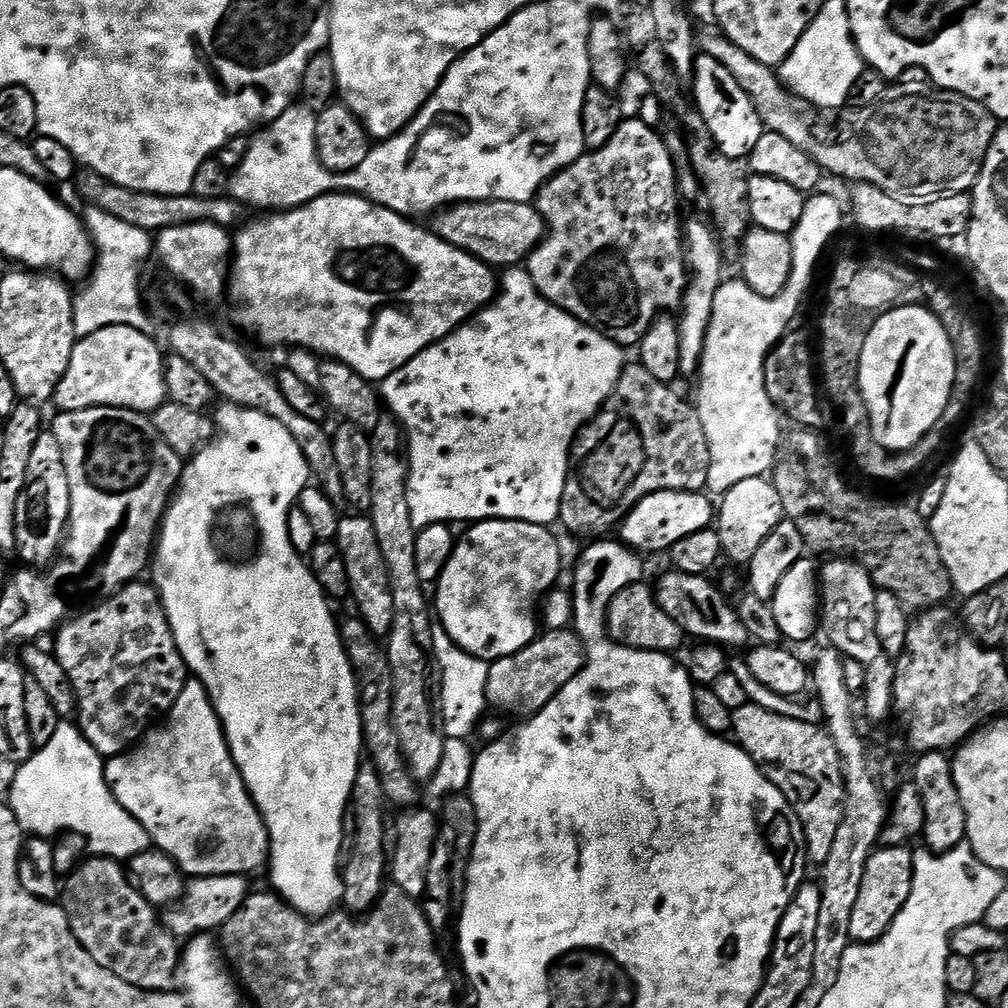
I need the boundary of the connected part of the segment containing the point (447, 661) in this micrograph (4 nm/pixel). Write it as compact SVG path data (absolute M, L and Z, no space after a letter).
M439 618L431 622L431 633L434 639L434 652L437 671L440 678L440 708L444 734L450 739L469 739L477 731L488 708L485 698L486 678L489 677L489 663L477 659L462 650L447 634Z

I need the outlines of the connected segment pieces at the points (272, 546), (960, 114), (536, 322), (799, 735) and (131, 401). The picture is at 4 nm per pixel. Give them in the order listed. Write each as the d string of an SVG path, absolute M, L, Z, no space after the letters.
M224 407L228 408L221 410L220 424L218 420L218 428L224 433L209 448L201 447L183 465L179 485L164 512L164 519L160 521L160 530L154 545L154 559L150 564L150 580L160 593L164 613L170 622L170 630L184 659L184 665L195 679L202 682L202 686L206 686L214 710L224 726L228 749L232 751L244 784L268 828L269 857L266 864L269 869L272 867L271 887L303 916L319 918L329 915L344 898L342 849L346 844L346 809L352 798L354 778L362 767L360 752L362 756L365 751L364 727L360 721L360 694L356 691L356 676L352 673L352 663L348 660L340 637L340 624L332 617L332 608L328 605L329 597L324 587L314 578L305 557L296 553L290 542L288 515L292 508L297 507L302 490L310 484L306 458L300 447L294 443L290 430L286 430L286 426L278 422L276 417L267 416L253 408Z
M723 34L716 36L701 35L698 48L703 55L714 58L734 74L734 82L746 90L750 102L754 102L754 110L758 110L758 118L765 129L774 134L782 134L798 150L806 150L814 162L825 173L833 172L844 180L878 186L890 198L906 206L927 206L944 197L971 193L976 185L978 174L984 165L986 154L996 137L998 121L996 117L978 102L966 98L957 92L945 88L937 88L927 79L896 82L885 91L884 96L869 108L853 108L845 106L829 114L816 104L806 102L806 98L796 96L780 81L777 69L758 62L758 58L750 58L742 46L734 46Z
M513 266L503 273L496 299L486 308L480 309L471 321L461 324L452 333L422 350L406 366L394 370L394 374L382 381L382 400L393 417L398 421L406 437L406 463L408 466L408 485L406 502L410 502L410 522L417 530L431 524L451 525L452 520L521 520L552 526L560 519L562 490L566 490L568 477L568 458L572 450L572 441L576 433L604 407L608 397L616 388L618 378L624 373L625 349L613 340L603 336L597 328L589 328L581 320L575 320L568 312L562 311L557 304L551 304L530 278L530 274L520 266Z
M743 704L731 711L730 732L735 743L782 790L802 826L805 856L813 865L822 866L834 846L834 834L838 834L844 813L844 766L832 737L820 724L773 714L757 704Z
M106 326L77 339L70 366L58 382L54 404L60 412L87 408L132 408L151 414L168 400L166 356L161 346L130 326Z

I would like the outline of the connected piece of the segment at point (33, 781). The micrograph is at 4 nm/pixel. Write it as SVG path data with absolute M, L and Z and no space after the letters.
M67 730L58 731L54 734L54 738L50 738L50 742L46 742L46 746L42 746L38 750L33 751L31 761L27 764L19 765L19 767L13 771L16 773L12 776L12 789L9 790L8 797L6 797L12 813L16 816L16 821L20 823L21 833L27 834L29 837L42 836L45 838L56 838L61 834L72 833L81 837L86 845L87 851L91 853L92 856L107 856L109 860L118 860L121 862L127 862L134 859L138 854L149 851L150 841L146 830L114 798L114 794L106 782L106 774L104 773L105 763L105 757L100 756L98 750L94 750L94 746L90 746L90 742L86 742L86 738L79 730L72 730L72 732L67 732Z

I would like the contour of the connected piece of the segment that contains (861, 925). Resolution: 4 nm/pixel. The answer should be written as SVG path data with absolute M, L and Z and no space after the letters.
M877 847L872 857L866 862L866 874L862 874L862 891L858 894L858 903L850 917L850 934L857 944L872 944L898 918L898 910L906 906L906 898L910 898L914 870L912 869L911 847L882 848Z

